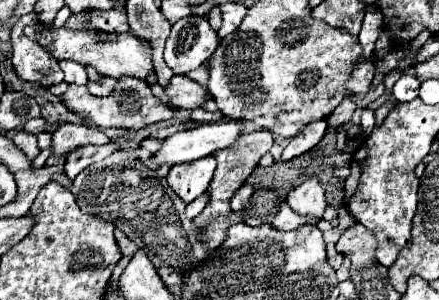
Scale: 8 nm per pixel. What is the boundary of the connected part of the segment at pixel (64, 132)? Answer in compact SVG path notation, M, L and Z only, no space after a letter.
M60 125L60 129L52 135L52 145L54 145L54 155L66 155L76 147L82 145L104 145L110 143L108 135L92 125Z

